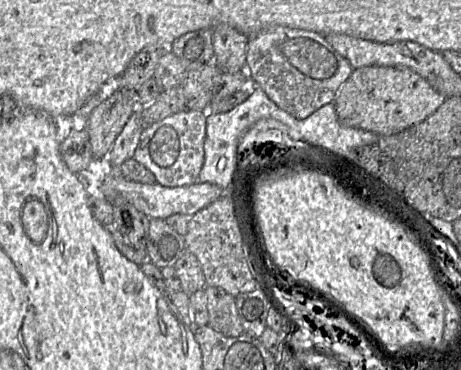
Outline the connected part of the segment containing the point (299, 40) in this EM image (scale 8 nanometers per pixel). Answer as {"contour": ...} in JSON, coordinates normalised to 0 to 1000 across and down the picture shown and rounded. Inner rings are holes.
{"contour":[[[601,70],[538,103],[534,192],[544,230],[568,238],[607,295],[644,322],[664,322],[698,286],[720,278],[729,251],[768,189],[759,168],[707,108],[705,95],[688,86]]]}

